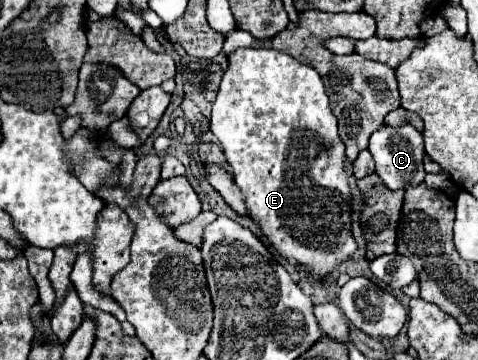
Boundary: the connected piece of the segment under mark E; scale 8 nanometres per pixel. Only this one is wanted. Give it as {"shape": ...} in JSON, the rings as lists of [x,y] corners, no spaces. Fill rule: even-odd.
{"shape":[[[240,47],[228,53],[228,69],[212,105],[210,131],[222,143],[234,183],[244,195],[248,217],[284,259],[308,269],[310,277],[326,277],[356,253],[344,143],[338,135],[338,121],[330,109],[326,87],[314,67],[276,49]]]}

